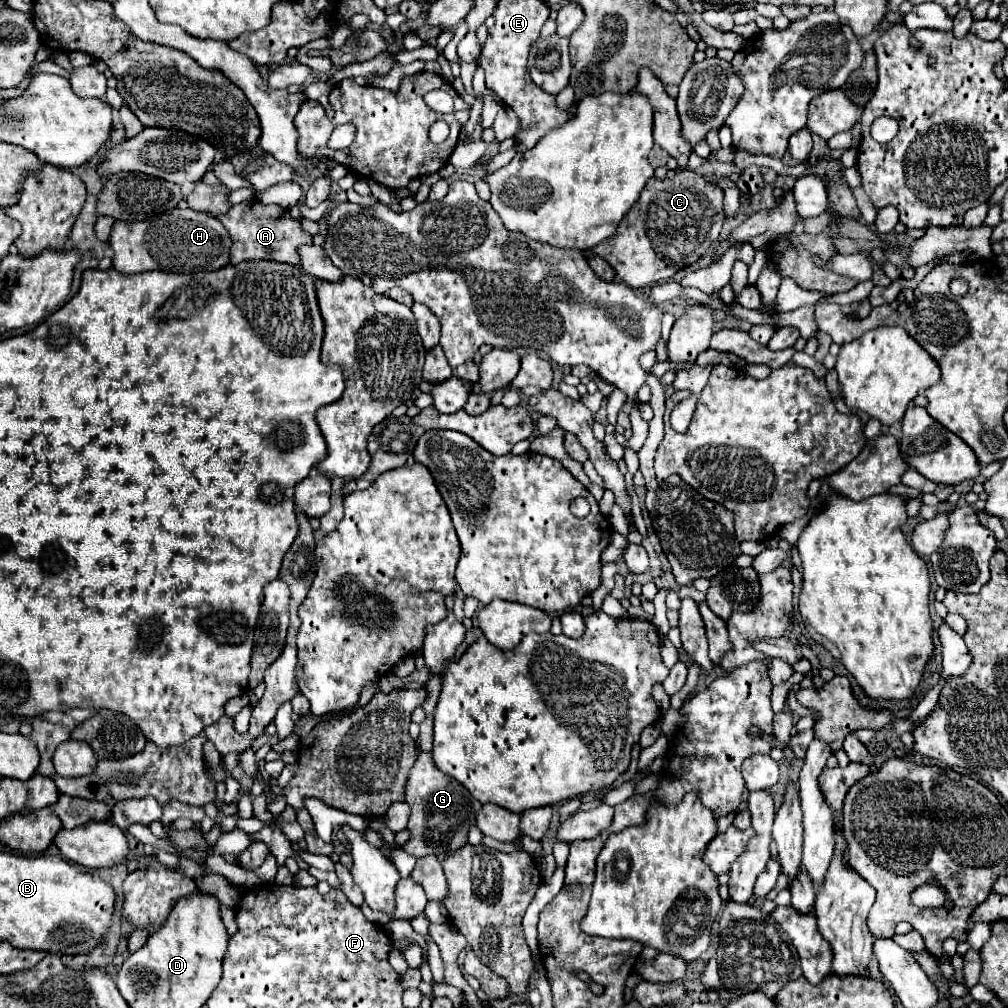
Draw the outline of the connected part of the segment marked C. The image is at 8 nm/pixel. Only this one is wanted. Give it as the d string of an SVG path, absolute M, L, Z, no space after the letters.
M681 170L675 178L651 178L619 224L617 236L591 248L591 254L601 256L627 286L653 286L697 262L719 238L723 216L723 190L701 174Z

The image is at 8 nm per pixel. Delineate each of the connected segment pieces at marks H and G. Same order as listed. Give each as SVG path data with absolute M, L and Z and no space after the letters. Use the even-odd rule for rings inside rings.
M175 208L157 220L145 222L117 220L113 224L109 244L115 252L113 268L121 274L137 274L149 270L189 274L199 270L219 270L231 264L229 260L231 236L227 234L225 226L217 218L205 212L195 212L191 208Z
M421 752L411 768L405 796L405 802L411 806L411 818L407 824L411 838L403 846L405 852L415 858L429 854L443 858L447 852L455 852L467 844L469 828L475 826L475 814L479 812L481 802L477 802L457 780L437 770L429 752Z

